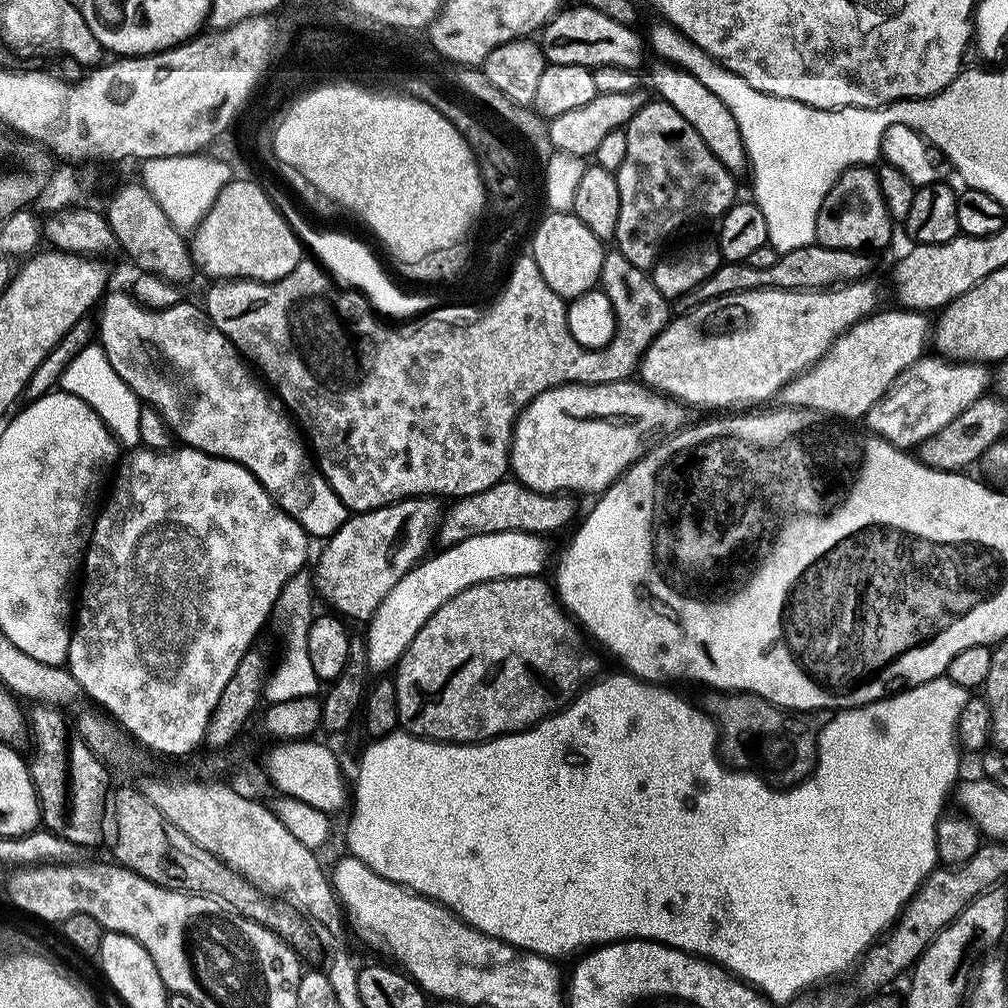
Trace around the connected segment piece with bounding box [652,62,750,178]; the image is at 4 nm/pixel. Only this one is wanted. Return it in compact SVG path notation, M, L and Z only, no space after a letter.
M663 62L655 66L657 68L652 72L652 88L660 95L657 97L663 103L674 106L674 110L678 110L678 114L682 114L682 118L686 118L686 122L690 122L694 130L698 130L702 142L710 146L714 158L718 158L718 162L722 162L726 170L730 170L737 178L743 177L743 172L745 175L750 168L746 144L742 142L742 132L738 130L738 122L734 122L734 114L730 114L726 102L722 102L722 98L717 98L711 90L706 90L706 86L698 82L698 78L683 72L681 68L673 68Z

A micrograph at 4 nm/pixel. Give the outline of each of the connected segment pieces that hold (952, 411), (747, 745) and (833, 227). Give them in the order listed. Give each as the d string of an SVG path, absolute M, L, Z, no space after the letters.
M931 356L918 361L896 379L890 391L867 413L864 419L871 435L904 450L920 447L925 440L940 433L950 422L987 395L992 374L978 362L949 362Z
M712 694L709 695L707 711L713 720L716 721L718 729L718 748L722 753L723 759L728 761L732 756L740 756L742 760L750 760L750 774L755 774L768 781L769 784L780 790L789 790L795 788L796 785L804 783L816 771L818 763L818 749L820 747L820 732L822 729L822 720L816 714L797 714L789 712L787 708L779 708L776 704L770 703L768 700L762 699L760 696L750 696L747 694Z
M872 166L846 170L834 182L822 210L818 214L816 244L830 250L850 250L877 254L892 244L892 227L894 221L882 198L882 186L876 177L877 169Z

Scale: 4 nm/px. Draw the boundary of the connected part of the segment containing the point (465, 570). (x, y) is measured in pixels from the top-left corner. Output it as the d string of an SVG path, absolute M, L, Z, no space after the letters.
M521 532L486 534L445 547L445 552L418 564L401 579L367 625L369 673L391 673L399 665L406 650L410 650L414 638L418 638L422 626L426 626L426 622L430 622L430 618L434 618L434 614L438 614L438 610L442 610L446 602L458 598L458 594L495 580L543 577L544 567L548 564L548 543L543 536L531 536Z

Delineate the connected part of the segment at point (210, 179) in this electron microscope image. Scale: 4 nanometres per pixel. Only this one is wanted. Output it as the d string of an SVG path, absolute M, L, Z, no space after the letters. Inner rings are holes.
M206 154L150 159L143 161L141 168L140 180L144 188L166 211L166 216L175 228L185 234L195 233L213 208L214 202L221 196L222 190L236 176L231 163L218 161Z

